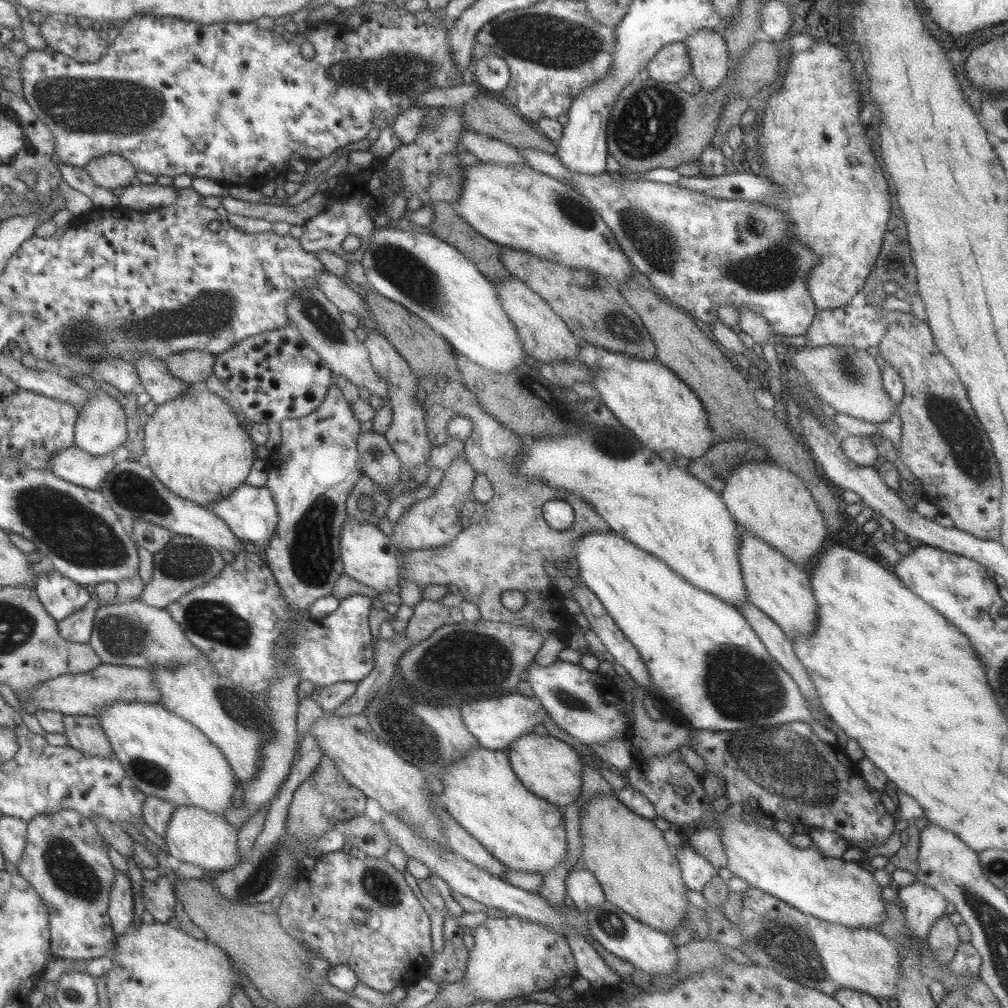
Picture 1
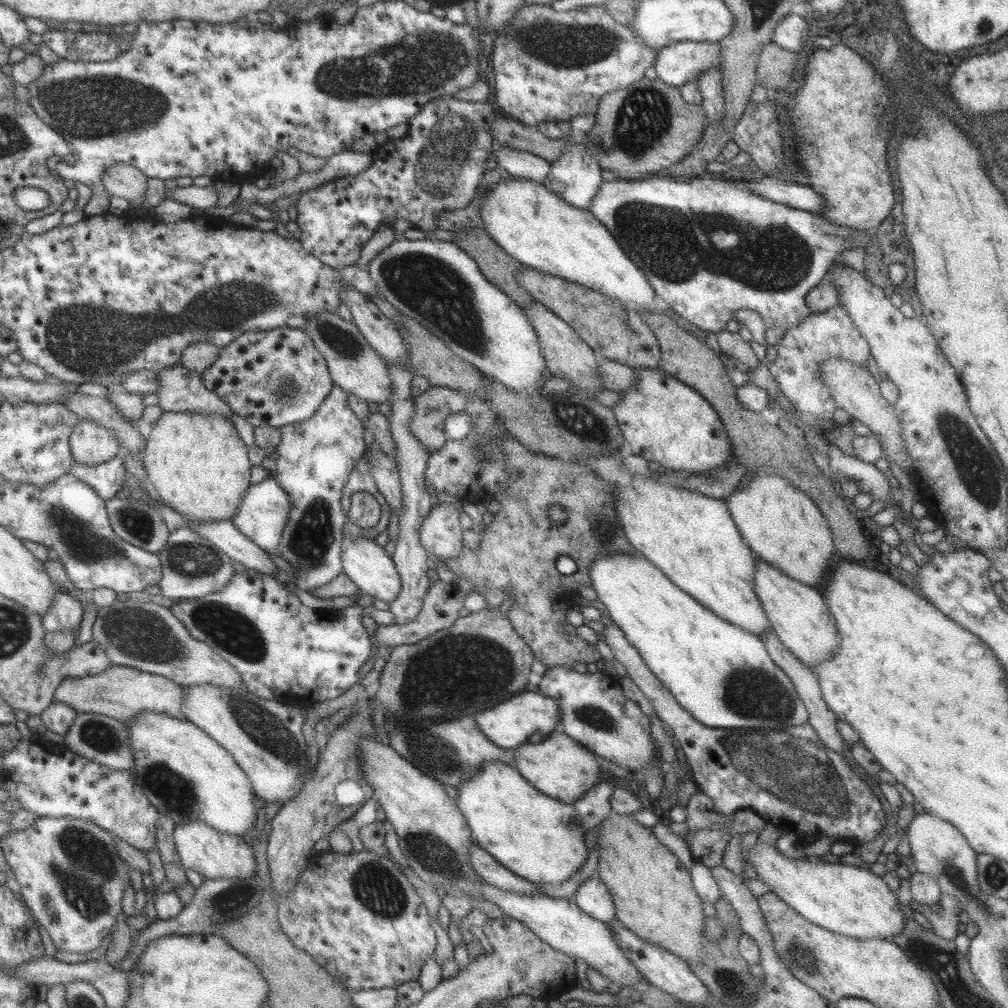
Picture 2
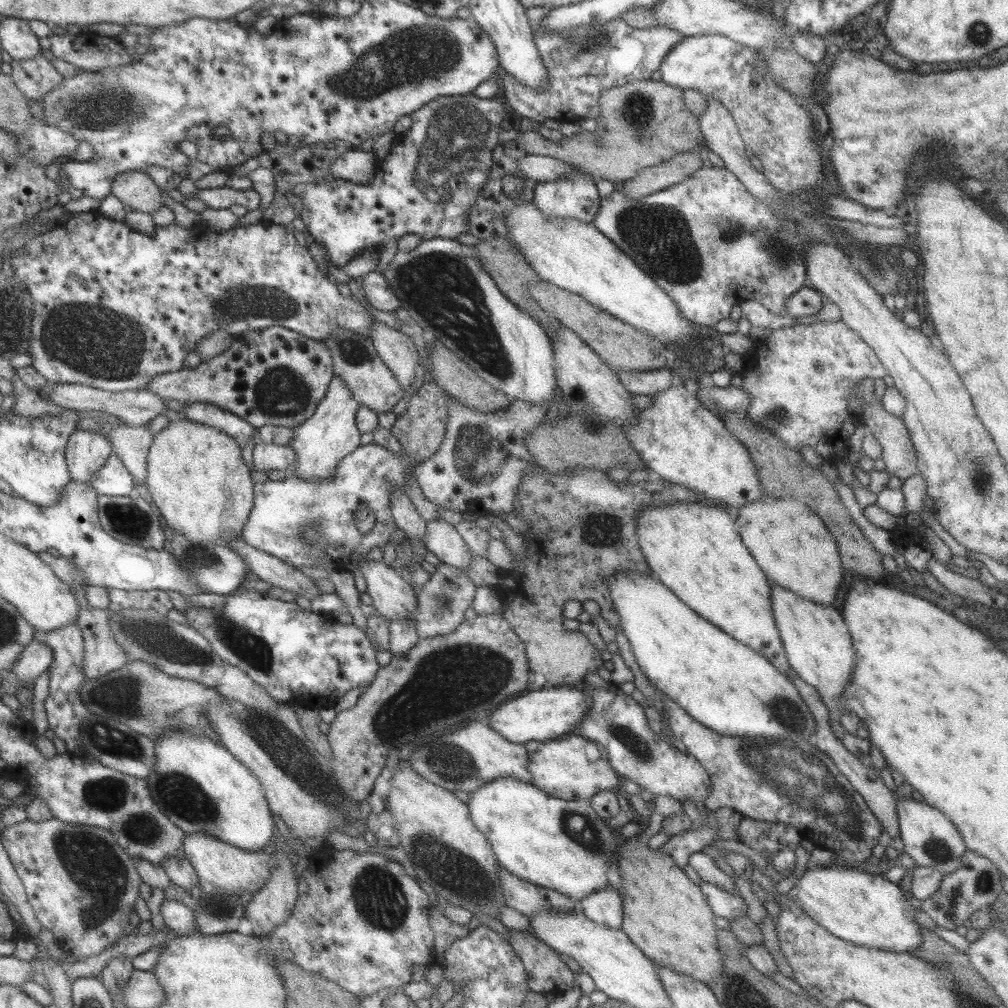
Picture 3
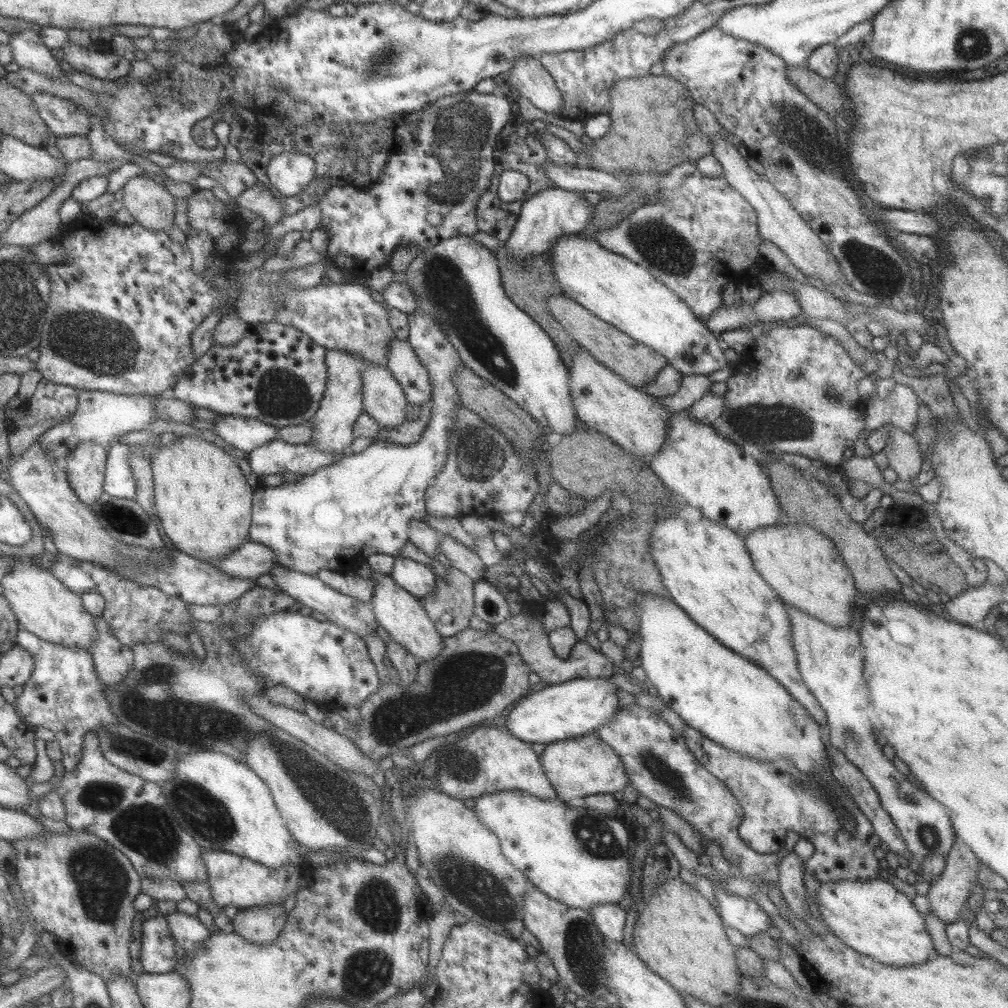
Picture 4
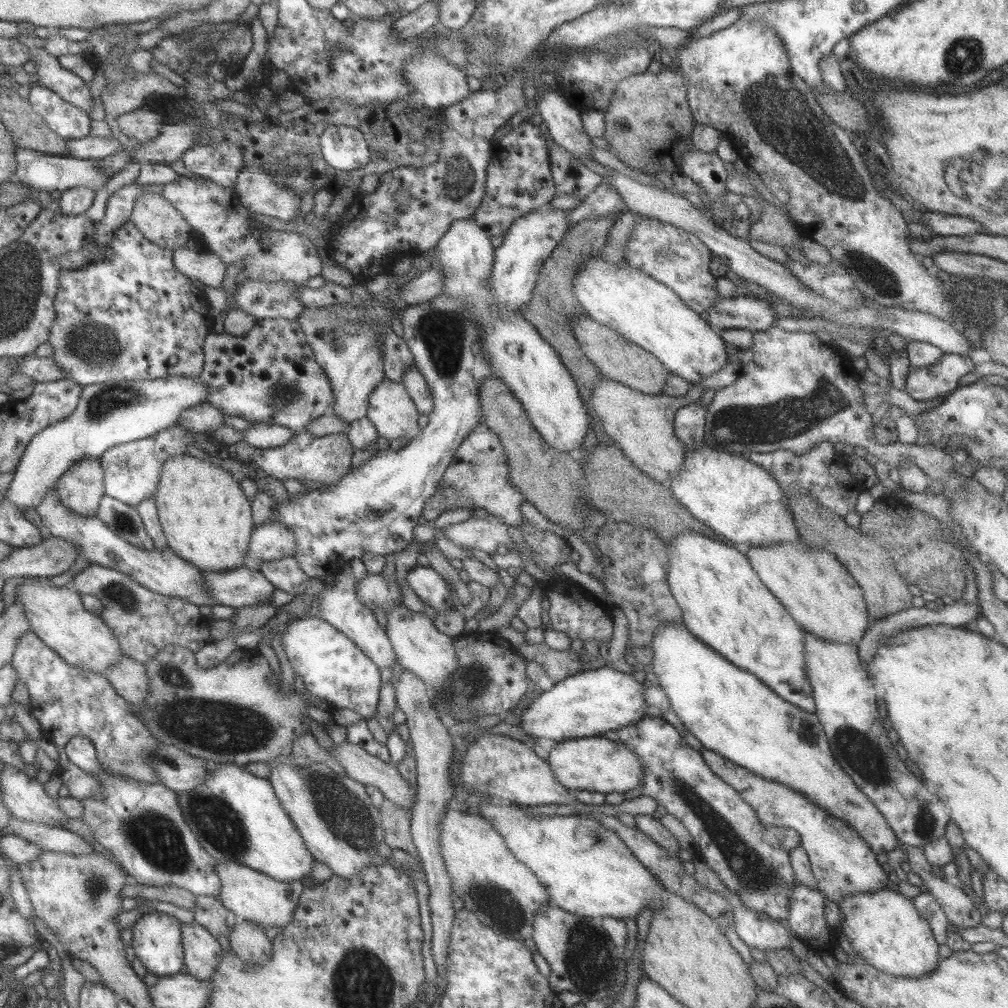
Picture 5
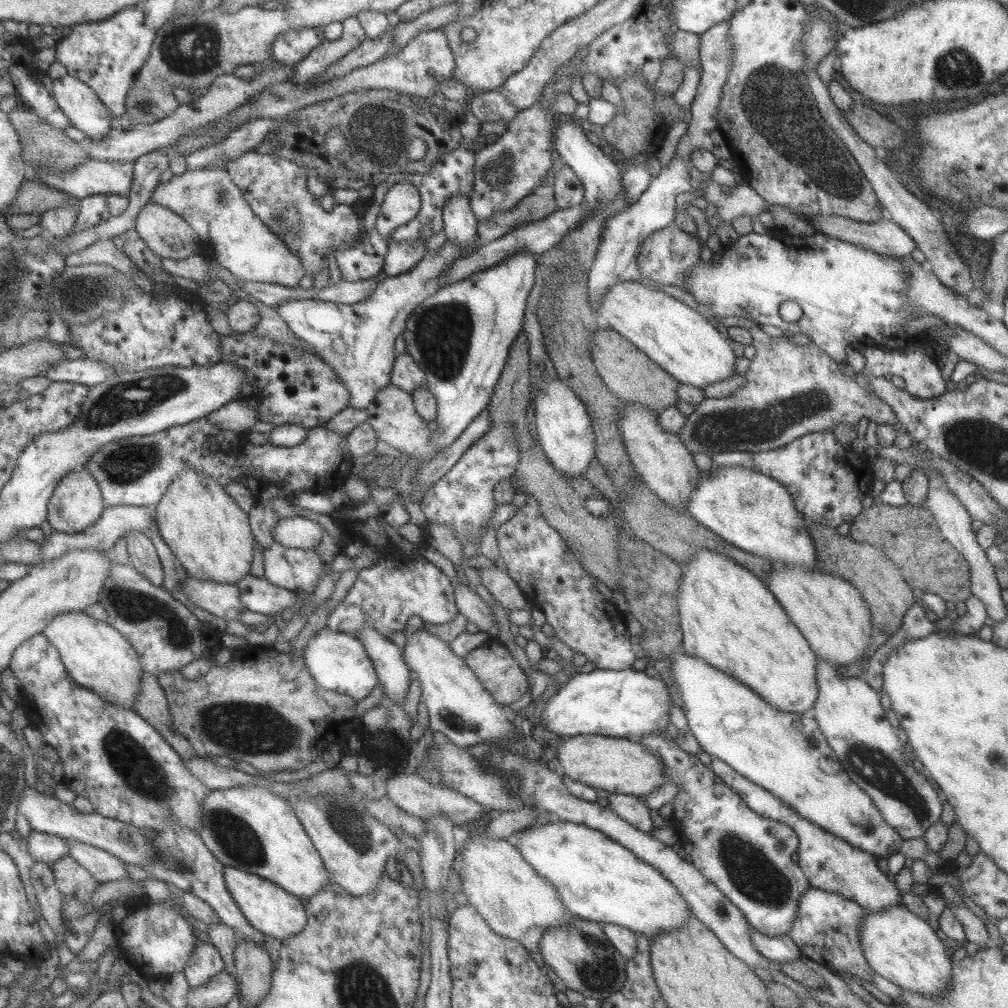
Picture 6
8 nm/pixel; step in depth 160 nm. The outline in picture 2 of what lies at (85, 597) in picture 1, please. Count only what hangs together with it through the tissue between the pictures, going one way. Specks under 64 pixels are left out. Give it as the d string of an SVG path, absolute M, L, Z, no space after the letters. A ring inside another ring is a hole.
M56 592L52 605L42 616L44 632L72 632L79 627L83 616L82 595L79 592Z

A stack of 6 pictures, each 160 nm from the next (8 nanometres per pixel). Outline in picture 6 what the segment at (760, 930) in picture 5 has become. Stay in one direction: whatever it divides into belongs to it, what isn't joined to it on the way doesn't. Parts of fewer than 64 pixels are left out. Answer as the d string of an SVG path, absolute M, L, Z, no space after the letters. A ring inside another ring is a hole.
M751 928L750 935L755 950L768 961L793 962L802 958L799 949L787 934L767 936Z

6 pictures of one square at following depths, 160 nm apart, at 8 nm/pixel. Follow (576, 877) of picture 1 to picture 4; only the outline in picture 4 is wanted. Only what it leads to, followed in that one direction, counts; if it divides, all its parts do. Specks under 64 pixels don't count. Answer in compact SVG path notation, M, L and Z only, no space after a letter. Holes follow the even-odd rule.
M617 902L595 905L589 914L596 924L596 929L605 941L609 941L611 944L621 942L625 911L617 905Z

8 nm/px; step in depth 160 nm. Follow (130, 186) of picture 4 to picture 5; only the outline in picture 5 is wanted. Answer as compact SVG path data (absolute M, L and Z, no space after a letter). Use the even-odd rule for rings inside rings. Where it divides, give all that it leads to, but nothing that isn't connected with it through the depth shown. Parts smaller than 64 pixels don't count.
M157 193L140 194L128 220L147 241L171 252L175 248L185 247L188 237L191 236L190 226L182 214Z

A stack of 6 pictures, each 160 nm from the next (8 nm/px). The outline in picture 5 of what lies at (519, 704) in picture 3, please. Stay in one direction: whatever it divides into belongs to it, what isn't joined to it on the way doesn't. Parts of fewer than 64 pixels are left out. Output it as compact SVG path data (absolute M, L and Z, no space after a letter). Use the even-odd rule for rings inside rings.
M609 665L595 670L587 668L557 681L549 690L533 699L533 702L521 713L521 728L525 730L525 735L535 741L549 739L555 743L575 738L611 736L613 731L635 725L640 718L647 715L643 684L635 681L630 674L619 672Z

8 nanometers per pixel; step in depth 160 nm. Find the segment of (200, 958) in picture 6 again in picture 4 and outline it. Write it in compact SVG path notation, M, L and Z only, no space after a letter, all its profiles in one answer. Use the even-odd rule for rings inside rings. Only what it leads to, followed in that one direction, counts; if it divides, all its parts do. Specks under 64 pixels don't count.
M175 910L164 916L167 919L174 942L186 952L193 950L211 934L196 915L187 915Z

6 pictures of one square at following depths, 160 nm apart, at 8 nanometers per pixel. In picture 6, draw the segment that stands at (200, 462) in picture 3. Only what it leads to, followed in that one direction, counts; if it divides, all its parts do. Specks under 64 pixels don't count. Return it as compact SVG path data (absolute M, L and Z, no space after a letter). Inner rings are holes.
M184 470L172 480L153 515L158 533L184 572L201 582L235 583L251 570L253 539L248 516L210 476Z

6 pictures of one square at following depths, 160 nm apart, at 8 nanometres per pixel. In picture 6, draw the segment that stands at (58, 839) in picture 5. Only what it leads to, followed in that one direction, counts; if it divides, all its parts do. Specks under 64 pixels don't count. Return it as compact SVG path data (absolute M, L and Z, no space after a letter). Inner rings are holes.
M66 837L62 839L68 846L67 856L73 858L75 863L83 867L99 885L112 880L127 879L125 864L113 857L112 854L83 842L70 840Z

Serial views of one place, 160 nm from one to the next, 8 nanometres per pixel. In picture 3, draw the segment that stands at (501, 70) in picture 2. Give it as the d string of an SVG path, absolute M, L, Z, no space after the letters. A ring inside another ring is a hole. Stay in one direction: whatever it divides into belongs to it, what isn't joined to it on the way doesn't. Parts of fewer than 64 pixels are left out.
M616 18L593 26L576 26L568 30L542 30L540 19L530 23L534 30L535 48L548 74L548 84L539 90L521 86L505 73L500 99L520 117L541 123L547 118L558 122L577 122L580 118L599 116L599 97L602 91L633 81L649 79L651 72L684 36L665 25L636 29L623 19Z

